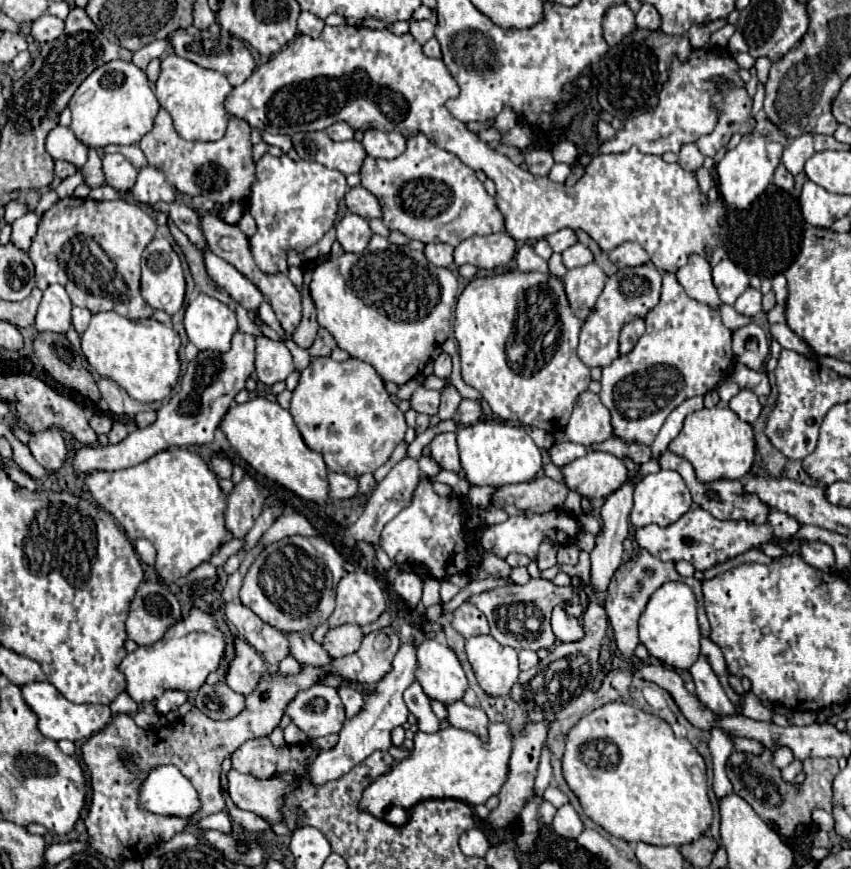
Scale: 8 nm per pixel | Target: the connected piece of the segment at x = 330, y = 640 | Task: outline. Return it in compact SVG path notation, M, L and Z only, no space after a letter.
M340 625L326 633L322 647L330 657L344 657L354 653L362 643L362 629L358 625Z

